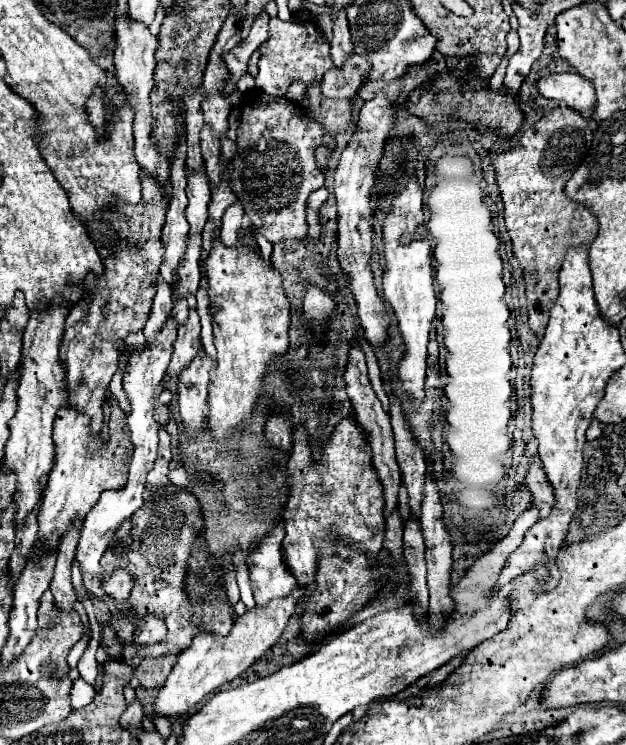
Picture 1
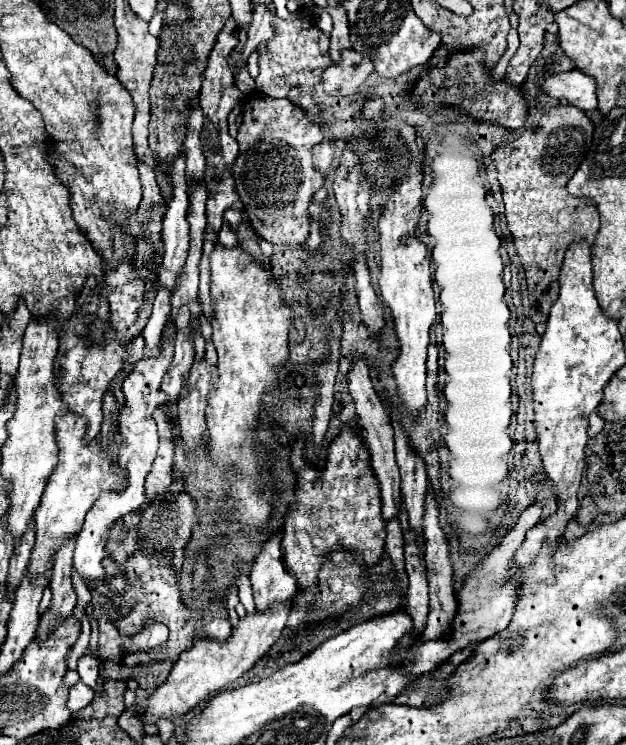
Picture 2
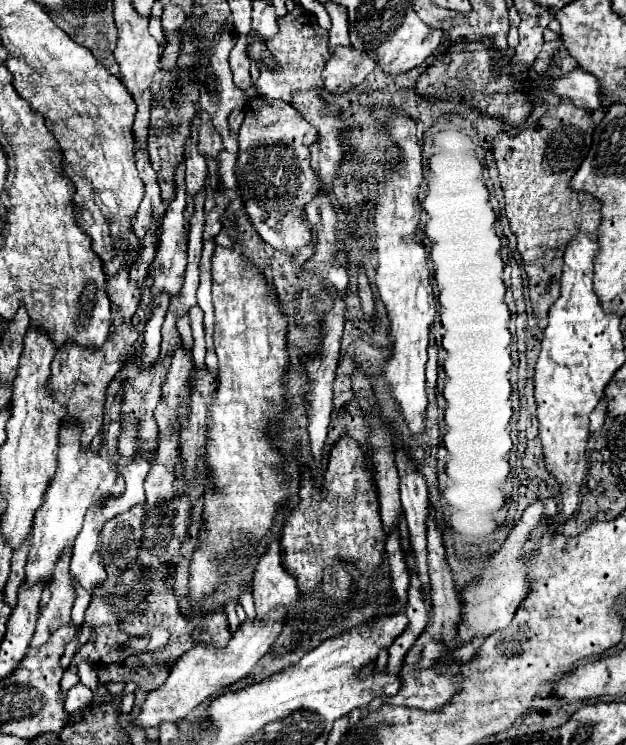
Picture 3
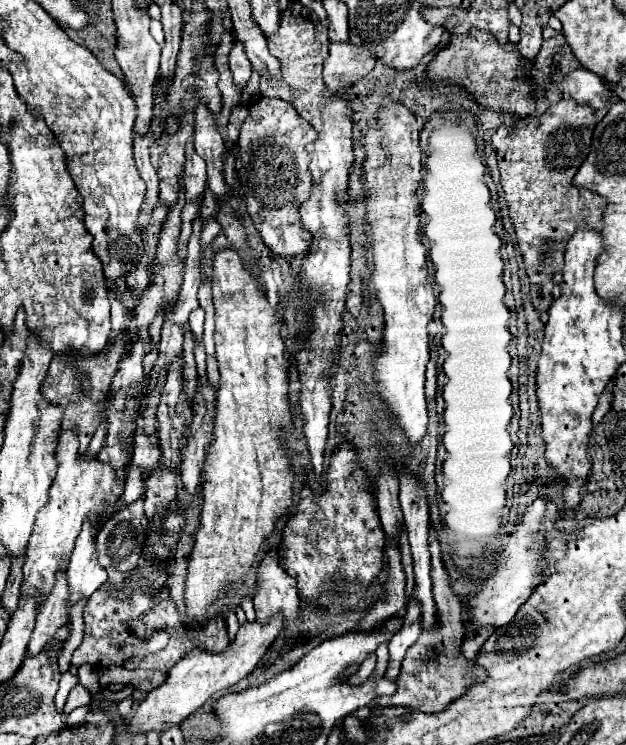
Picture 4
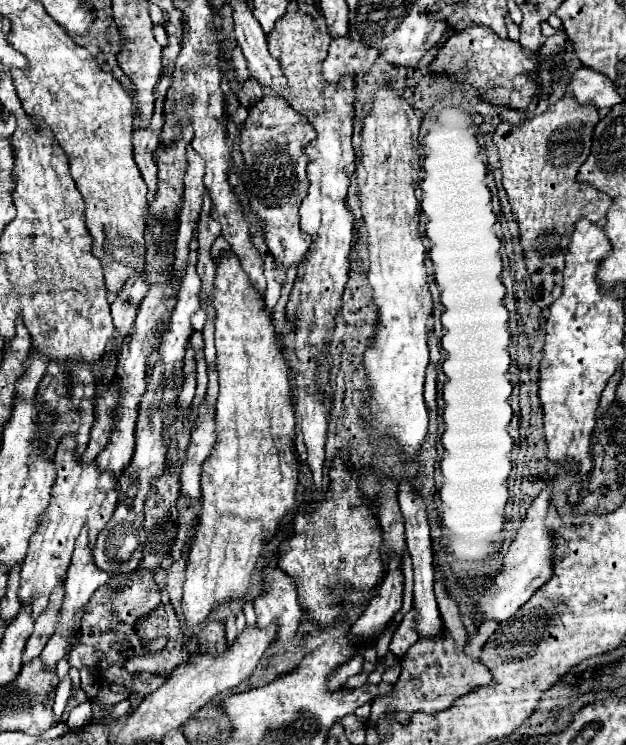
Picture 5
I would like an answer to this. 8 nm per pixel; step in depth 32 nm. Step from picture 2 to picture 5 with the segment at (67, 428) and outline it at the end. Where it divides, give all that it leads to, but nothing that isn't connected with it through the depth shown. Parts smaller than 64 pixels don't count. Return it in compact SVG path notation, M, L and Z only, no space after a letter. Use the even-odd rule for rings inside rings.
M64 436L64 440L60 440L56 446L54 462L58 476L52 486L52 500L44 510L44 516L40 516L40 530L30 540L18 590L20 602L32 604L34 618L44 612L52 590L60 584L60 578L66 576L74 542L84 524L90 528L90 546L94 546L96 536L112 518L118 502L118 478L108 470L100 470L96 462L86 464L82 460L76 460L76 440L72 436Z

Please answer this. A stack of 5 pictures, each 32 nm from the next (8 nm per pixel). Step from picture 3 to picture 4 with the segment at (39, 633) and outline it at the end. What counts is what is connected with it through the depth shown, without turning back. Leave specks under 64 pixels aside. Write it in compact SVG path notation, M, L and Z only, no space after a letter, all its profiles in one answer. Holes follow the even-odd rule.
M60 572L56 588L52 588L44 608L40 608L36 618L36 628L28 644L28 656L34 656L42 646L54 636L54 632L68 622L68 578L66 572Z

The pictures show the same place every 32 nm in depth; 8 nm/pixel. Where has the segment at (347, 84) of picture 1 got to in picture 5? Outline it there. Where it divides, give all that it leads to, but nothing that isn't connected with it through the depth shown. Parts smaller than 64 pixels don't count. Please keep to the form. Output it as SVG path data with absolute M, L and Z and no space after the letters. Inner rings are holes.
M336 38L330 44L328 58L324 60L324 78L328 84L336 86L344 76L360 76L360 72L370 72L378 58L376 48L368 48L360 42L346 38Z

